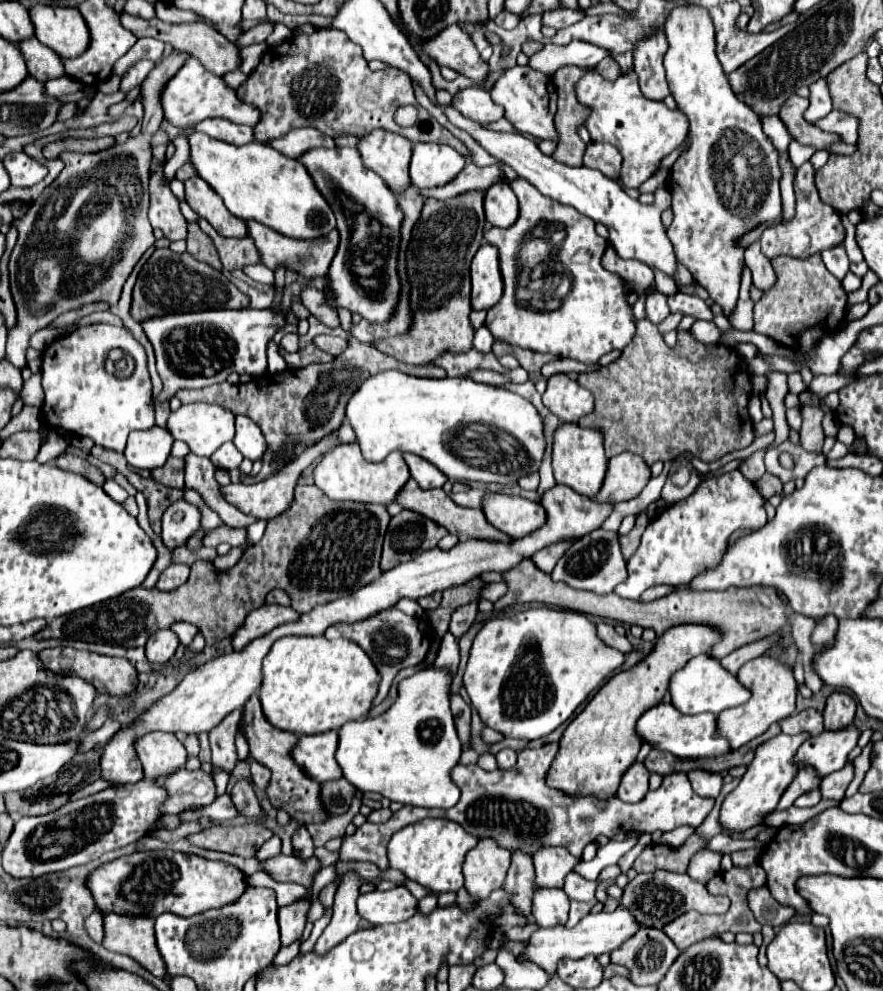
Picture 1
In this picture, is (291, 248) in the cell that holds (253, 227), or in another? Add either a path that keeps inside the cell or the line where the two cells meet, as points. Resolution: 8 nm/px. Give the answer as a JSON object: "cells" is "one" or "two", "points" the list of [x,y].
{"cells":"one","points":[[261,241]]}

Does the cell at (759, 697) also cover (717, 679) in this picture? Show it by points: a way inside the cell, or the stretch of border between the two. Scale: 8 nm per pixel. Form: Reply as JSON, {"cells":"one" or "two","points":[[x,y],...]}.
{"cells":"two","points":[[716,716],[721,712],[725,712],[726,709],[738,708],[740,705],[748,702],[750,691],[743,688],[737,676]]}

